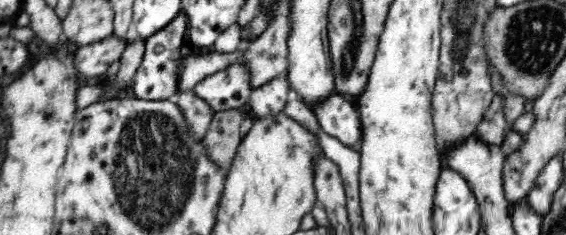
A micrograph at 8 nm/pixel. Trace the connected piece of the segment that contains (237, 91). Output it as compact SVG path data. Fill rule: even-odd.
M234 65L226 72L217 72L200 81L191 91L216 114L243 110L252 90L248 86L248 74L243 65Z

